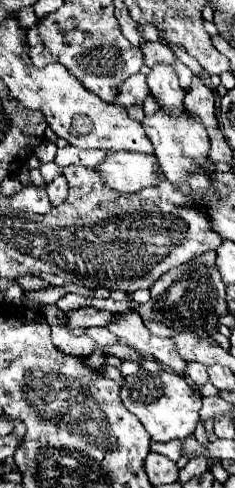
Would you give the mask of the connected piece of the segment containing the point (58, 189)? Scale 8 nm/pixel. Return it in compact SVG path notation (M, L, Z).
M64 176L54 178L54 180L46 186L46 192L48 192L48 198L50 198L52 206L62 204L62 202L66 200L66 196L68 196L68 182L66 182L66 178L64 178Z

